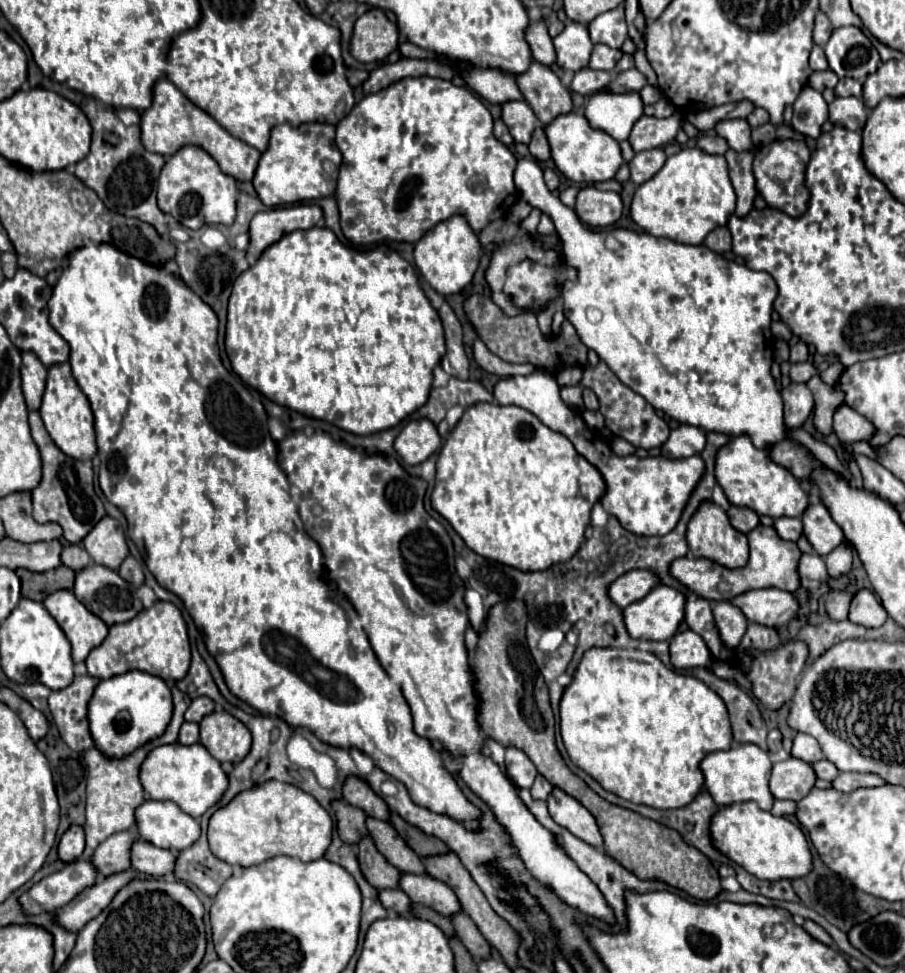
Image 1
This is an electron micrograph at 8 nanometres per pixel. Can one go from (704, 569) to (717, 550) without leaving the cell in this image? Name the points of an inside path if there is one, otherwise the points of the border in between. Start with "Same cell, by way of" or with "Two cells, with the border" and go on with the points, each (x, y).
Two cells, with the border (690, 556), (695, 559), (707, 558), (730, 570), (743, 568), (748, 564), (749, 560), (747, 535)

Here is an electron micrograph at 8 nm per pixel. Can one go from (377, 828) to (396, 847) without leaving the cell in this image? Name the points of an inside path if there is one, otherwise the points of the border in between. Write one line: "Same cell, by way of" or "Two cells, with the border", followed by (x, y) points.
Same cell, by way of (385, 837)

